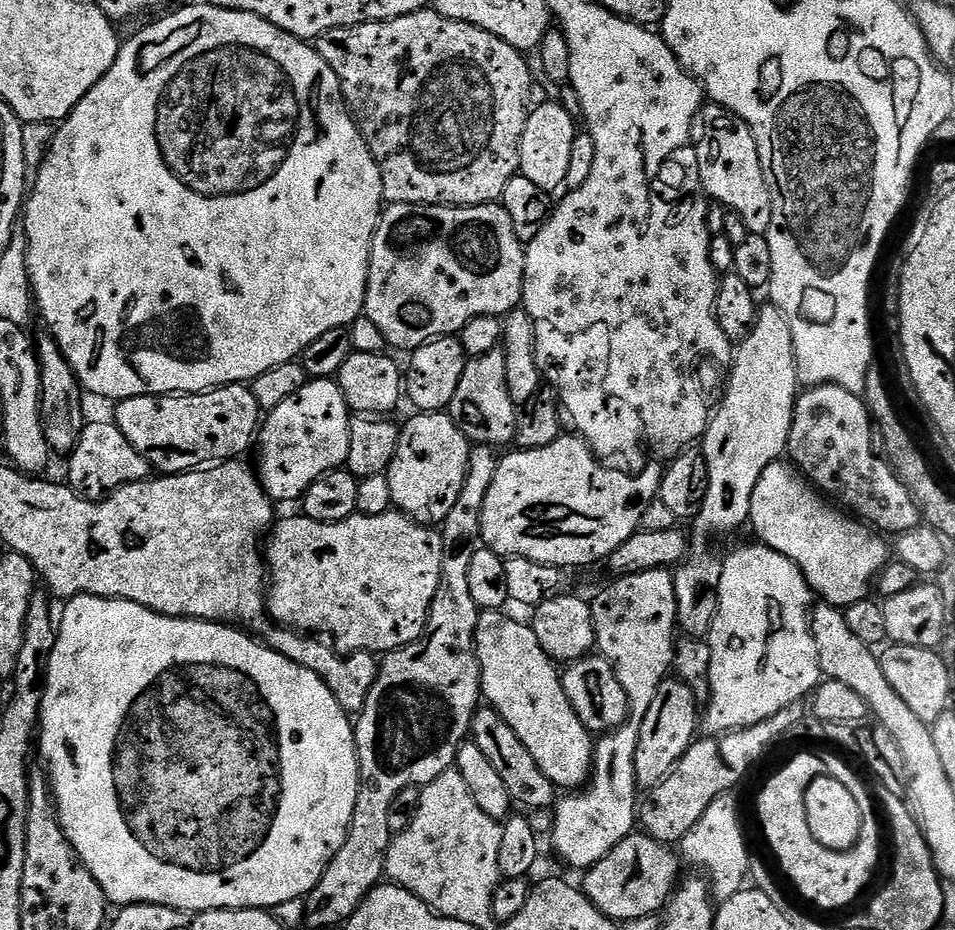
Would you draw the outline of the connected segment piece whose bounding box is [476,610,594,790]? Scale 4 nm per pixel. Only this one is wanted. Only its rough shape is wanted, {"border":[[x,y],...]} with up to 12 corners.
{"border":[[481,611],[483,699],[560,790],[594,736],[531,623]]}

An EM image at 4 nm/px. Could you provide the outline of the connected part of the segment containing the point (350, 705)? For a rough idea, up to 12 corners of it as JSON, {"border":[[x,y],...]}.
{"border":[[271,626],[263,639],[314,670],[345,713],[370,698],[380,660],[341,654],[312,634]]}

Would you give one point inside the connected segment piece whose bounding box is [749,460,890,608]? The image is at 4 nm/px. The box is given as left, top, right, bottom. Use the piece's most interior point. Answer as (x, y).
(840, 556)

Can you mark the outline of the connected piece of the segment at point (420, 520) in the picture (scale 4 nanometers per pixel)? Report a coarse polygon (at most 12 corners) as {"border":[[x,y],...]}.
{"border":[[447,411],[412,414],[386,473],[395,511],[443,525],[470,442]]}

